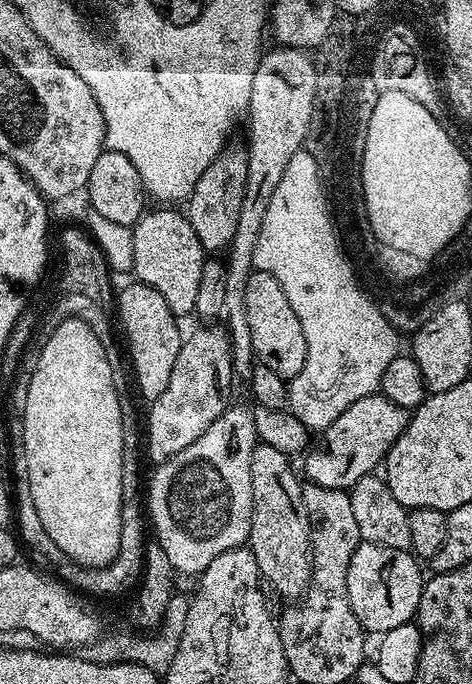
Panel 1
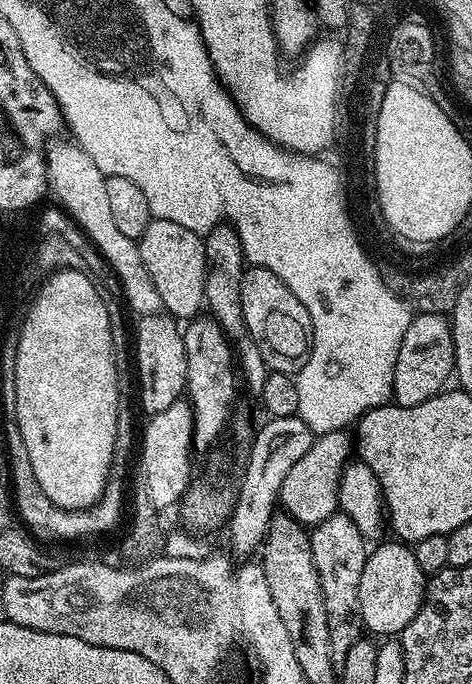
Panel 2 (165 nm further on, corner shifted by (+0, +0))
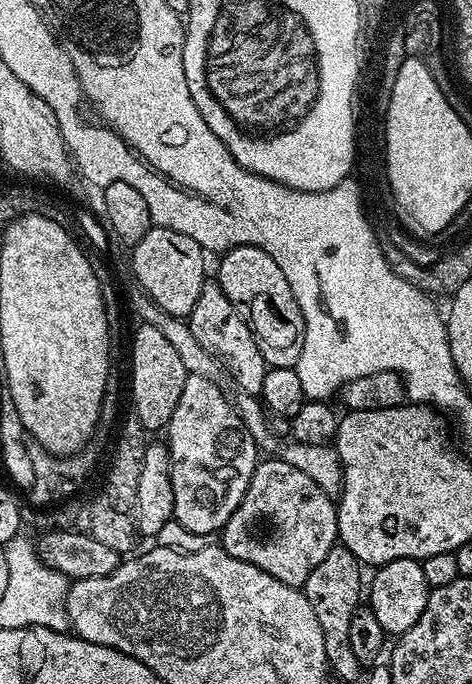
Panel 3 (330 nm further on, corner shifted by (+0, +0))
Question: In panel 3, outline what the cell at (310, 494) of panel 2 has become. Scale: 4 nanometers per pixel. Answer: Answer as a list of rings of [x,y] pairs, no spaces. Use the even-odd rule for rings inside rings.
[[[264,458],[257,463],[254,474],[250,478],[250,486],[246,490],[246,494],[242,498],[238,510],[234,510],[234,514],[230,514],[230,518],[224,524],[222,529],[223,536],[222,547],[234,558],[242,558],[242,562],[250,562],[254,566],[258,566],[258,570],[266,570],[266,574],[278,578],[278,582],[286,582],[293,586],[303,586],[306,578],[310,578],[310,570],[314,570],[314,566],[318,566],[318,562],[322,562],[322,558],[326,558],[326,554],[332,548],[337,547],[336,504],[334,503],[333,497],[322,494],[322,490],[314,488],[310,482],[310,478],[306,478],[306,474],[302,474],[302,470],[294,470],[294,466],[290,466],[282,458]]]

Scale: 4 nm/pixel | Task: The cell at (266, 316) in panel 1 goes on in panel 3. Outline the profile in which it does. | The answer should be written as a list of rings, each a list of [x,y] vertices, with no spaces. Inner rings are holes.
[[[253,244],[229,247],[219,260],[220,269],[214,273],[214,279],[222,286],[222,294],[239,307],[240,315],[248,321],[265,364],[269,368],[295,368],[298,354],[302,354],[304,319],[290,290],[290,282],[286,282],[286,274],[278,270],[278,262]]]

